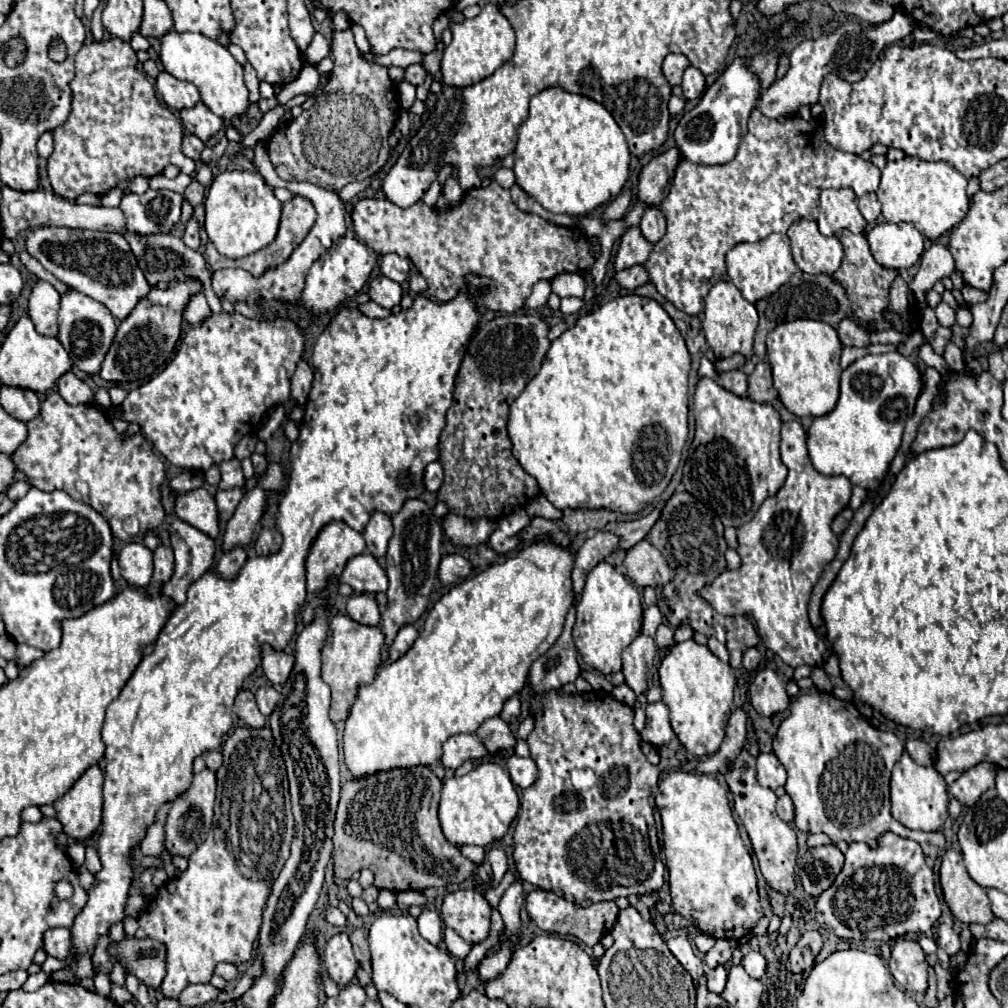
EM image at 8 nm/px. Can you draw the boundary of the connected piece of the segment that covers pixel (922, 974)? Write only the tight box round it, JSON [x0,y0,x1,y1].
[888,939,928,993]

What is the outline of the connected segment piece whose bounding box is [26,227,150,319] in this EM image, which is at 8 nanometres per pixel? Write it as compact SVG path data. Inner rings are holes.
M38 227L28 233L26 251L70 289L76 289L78 293L84 293L104 303L116 319L126 319L136 303L150 291L150 285L144 279L126 239L116 233L66 227Z

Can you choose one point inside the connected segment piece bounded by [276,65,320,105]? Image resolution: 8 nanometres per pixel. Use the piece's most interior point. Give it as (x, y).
(308, 81)

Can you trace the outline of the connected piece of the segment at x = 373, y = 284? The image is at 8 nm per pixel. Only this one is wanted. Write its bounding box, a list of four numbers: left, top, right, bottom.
[368,275,402,309]

